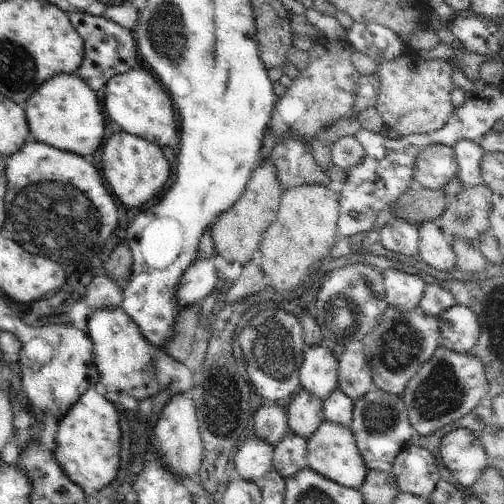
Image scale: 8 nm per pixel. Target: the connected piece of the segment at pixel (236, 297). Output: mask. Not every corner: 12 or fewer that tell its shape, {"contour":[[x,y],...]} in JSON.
{"contour":[[259,260],[243,265],[225,302],[234,304],[264,290]]}

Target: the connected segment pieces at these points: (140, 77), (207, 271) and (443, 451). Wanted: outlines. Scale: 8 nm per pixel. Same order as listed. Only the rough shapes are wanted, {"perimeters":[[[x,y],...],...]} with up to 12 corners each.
{"perimeters":[[[141,64],[108,80],[105,112],[129,134],[172,145],[178,115]],[[197,258],[180,276],[180,308],[215,294],[218,274],[213,258]],[[451,430],[440,458],[464,488],[489,466],[479,434]]]}

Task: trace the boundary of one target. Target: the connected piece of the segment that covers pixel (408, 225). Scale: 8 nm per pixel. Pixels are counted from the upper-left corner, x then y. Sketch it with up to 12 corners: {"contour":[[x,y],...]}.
{"contour":[[398,218],[380,229],[392,252],[418,256],[416,223]]}

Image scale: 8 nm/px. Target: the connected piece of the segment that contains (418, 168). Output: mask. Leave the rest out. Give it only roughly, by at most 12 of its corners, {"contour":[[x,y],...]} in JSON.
{"contour":[[432,143],[414,164],[424,189],[440,190],[458,176],[454,148]]}

